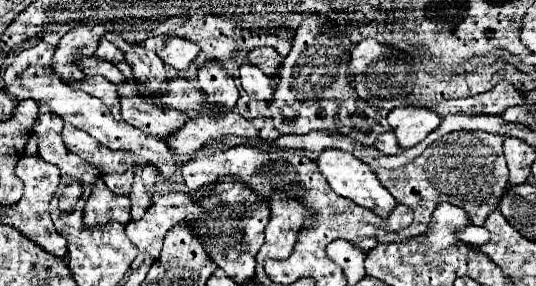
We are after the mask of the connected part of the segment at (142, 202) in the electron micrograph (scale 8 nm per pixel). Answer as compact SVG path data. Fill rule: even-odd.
M135 166L135 180L133 180L133 188L131 188L131 194L129 194L129 200L131 200L131 218L137 220L139 216L145 214L147 206L151 206L151 200L141 184L141 172L143 172L143 166Z

